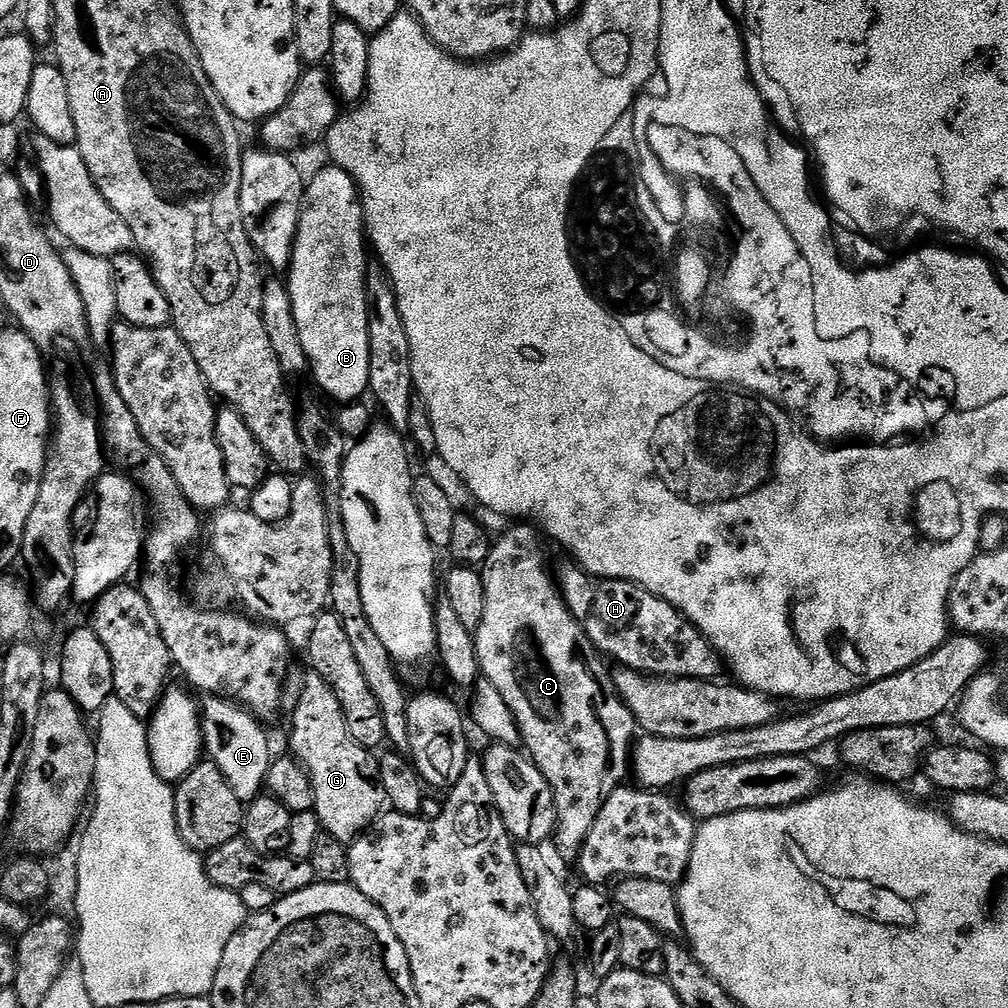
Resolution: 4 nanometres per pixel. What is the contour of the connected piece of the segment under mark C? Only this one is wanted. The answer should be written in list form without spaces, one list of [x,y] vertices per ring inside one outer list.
[[[528,522],[513,524],[516,525],[501,540],[493,543],[482,565],[486,611],[474,633],[478,662],[483,679],[489,680],[494,690],[502,694],[506,706],[510,706],[510,714],[514,714],[520,731],[523,751],[538,766],[554,794],[554,844],[560,847],[566,859],[575,861],[586,842],[586,834],[590,834],[598,818],[598,810],[602,810],[606,798],[625,783],[624,775],[629,775],[638,725],[616,692],[613,673],[610,668],[608,672],[605,657],[596,651],[560,596],[550,568],[548,572],[548,556],[540,541],[541,533]]]

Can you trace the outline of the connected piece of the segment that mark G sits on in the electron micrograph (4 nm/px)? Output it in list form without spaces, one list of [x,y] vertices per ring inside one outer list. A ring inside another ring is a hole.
[[[308,674],[304,680],[304,693],[292,712],[290,752],[310,774],[316,803],[314,811],[327,835],[345,842],[357,840],[385,811],[379,759],[350,738],[342,706],[338,706],[334,690],[330,690],[321,676]]]

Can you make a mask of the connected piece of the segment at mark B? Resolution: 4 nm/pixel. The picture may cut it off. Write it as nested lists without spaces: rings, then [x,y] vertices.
[[[327,167],[310,176],[304,189],[286,287],[294,306],[294,322],[298,322],[298,338],[302,338],[302,350],[306,350],[310,376],[326,395],[347,406],[368,392],[370,338],[366,274],[370,248],[366,243],[360,189],[346,170]]]

